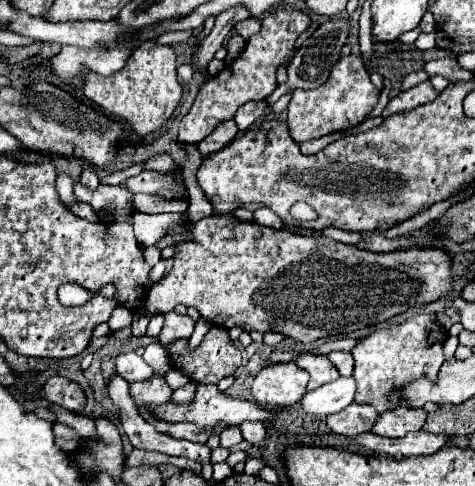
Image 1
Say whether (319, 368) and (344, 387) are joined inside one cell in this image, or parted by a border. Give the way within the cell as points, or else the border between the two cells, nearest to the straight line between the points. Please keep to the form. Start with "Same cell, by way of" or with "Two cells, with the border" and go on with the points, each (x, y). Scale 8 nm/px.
Two cells, with the border (308, 391), (317, 389), (319, 388), (319, 386), (324, 386), (325, 384), (332, 382), (333, 380), (337, 380), (337, 378), (339, 378), (340, 375)

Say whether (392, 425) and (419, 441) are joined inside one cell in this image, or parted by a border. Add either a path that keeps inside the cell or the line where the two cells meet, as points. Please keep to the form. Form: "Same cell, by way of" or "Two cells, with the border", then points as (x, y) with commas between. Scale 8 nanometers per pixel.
Two cells, with the border (371, 431), (373, 434), (377, 434), (377, 436), (384, 436), (387, 438), (402, 438), (407, 434), (423, 429)

